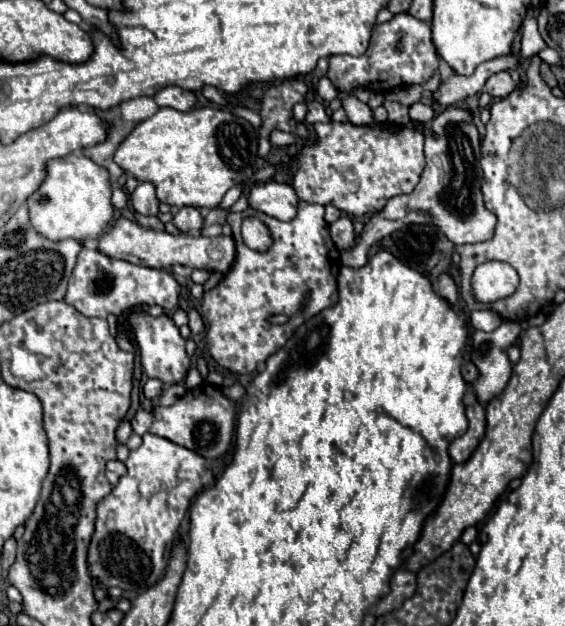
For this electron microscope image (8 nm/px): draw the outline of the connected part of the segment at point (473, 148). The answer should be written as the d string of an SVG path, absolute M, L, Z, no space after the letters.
M448 108L432 120L430 136L424 140L424 158L426 166L420 176L418 186L410 194L392 196L388 204L374 214L356 246L352 250L342 250L342 264L360 268L368 262L368 248L400 230L408 224L432 224L454 244L476 244L486 242L494 236L496 216L484 208L484 198L480 190L482 168L480 168L480 136L472 122L472 116L464 108Z

